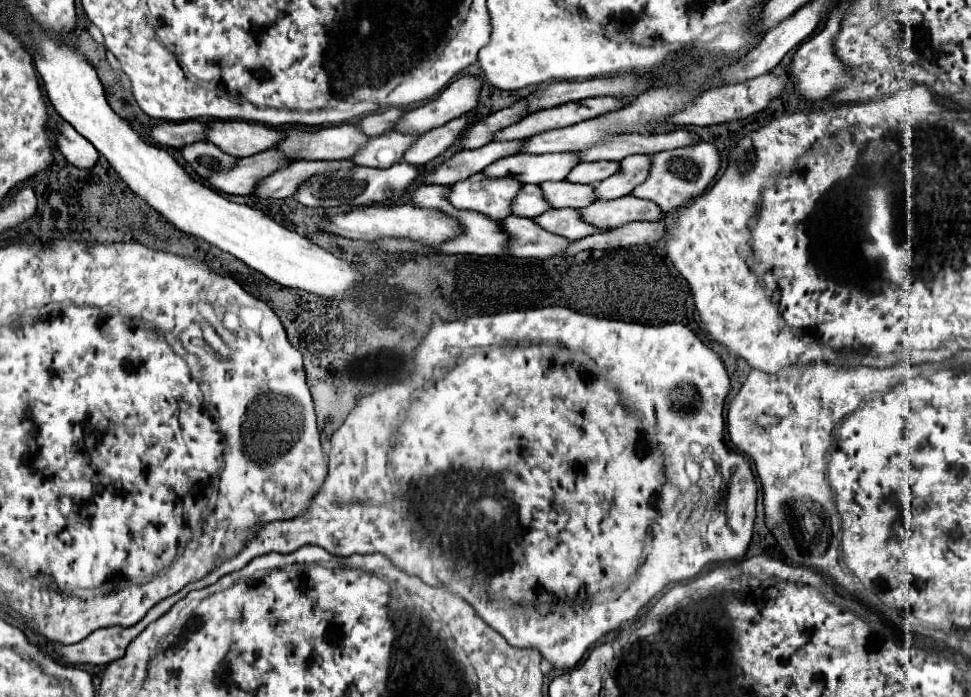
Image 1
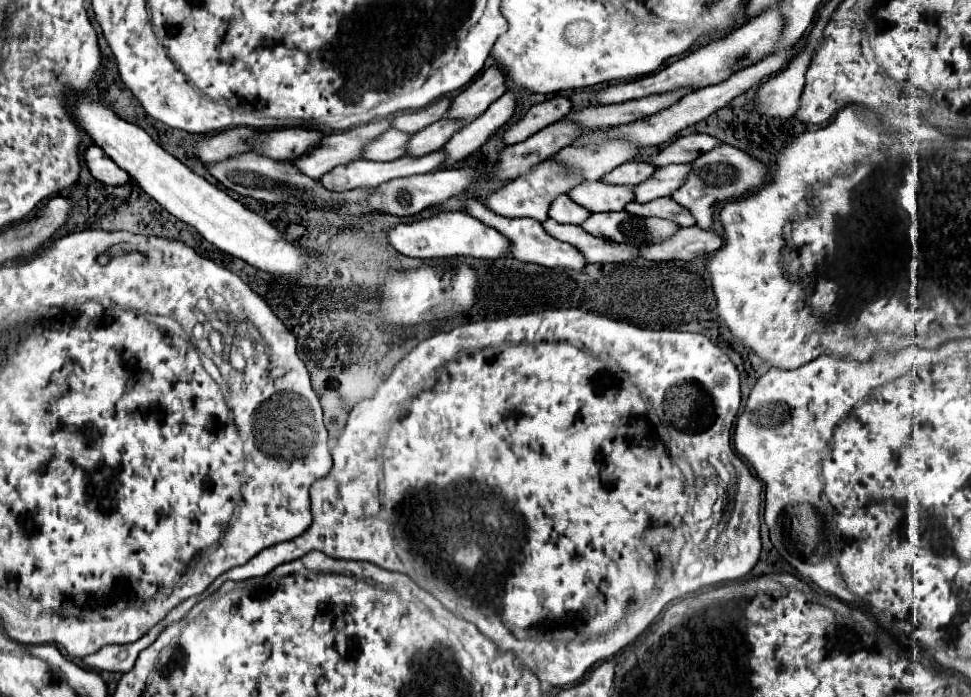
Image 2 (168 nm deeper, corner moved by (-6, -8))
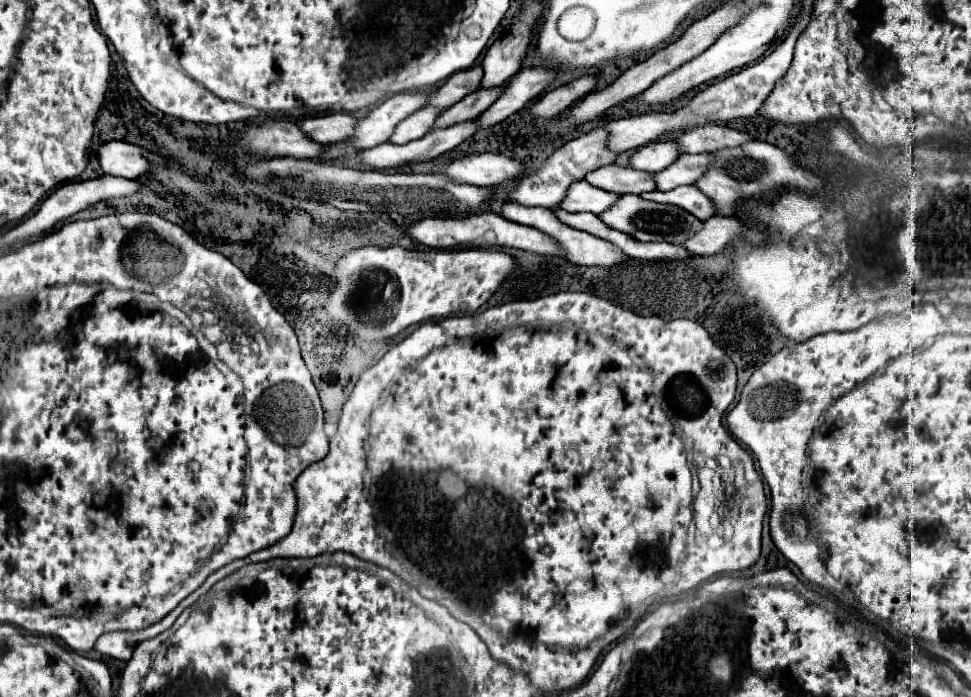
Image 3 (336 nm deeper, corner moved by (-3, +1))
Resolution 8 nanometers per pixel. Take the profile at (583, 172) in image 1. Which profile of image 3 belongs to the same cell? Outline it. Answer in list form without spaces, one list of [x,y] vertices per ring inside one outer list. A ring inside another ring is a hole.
[[[652,142],[636,150],[636,154],[630,158],[630,166],[644,172],[660,172],[668,168],[678,156],[680,156],[678,142]]]

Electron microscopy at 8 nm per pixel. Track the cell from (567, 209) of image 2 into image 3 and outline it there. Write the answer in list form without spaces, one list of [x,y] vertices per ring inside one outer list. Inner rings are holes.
[[[586,180],[574,182],[566,194],[566,198],[560,202],[560,206],[568,212],[592,212],[602,214],[612,206],[620,194],[610,194],[606,190],[598,190],[596,186],[590,186]]]

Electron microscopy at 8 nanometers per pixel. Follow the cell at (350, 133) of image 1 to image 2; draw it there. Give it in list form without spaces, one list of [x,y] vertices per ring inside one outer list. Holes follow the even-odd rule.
[[[389,129],[383,135],[379,135],[377,139],[369,141],[363,147],[361,157],[367,159],[367,161],[393,161],[393,159],[405,155],[405,145],[407,145],[409,137],[411,135]]]

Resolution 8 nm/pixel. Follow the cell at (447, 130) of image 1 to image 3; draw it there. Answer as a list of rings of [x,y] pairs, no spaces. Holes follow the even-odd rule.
[[[546,66],[538,68],[522,68],[516,76],[510,78],[510,84],[506,86],[504,94],[494,102],[480,118],[480,128],[488,128],[492,124],[498,124],[506,120],[508,116],[522,110],[528,102],[538,98],[548,84],[556,78],[556,70],[550,70]]]

